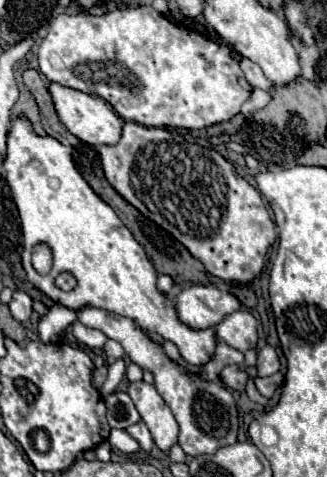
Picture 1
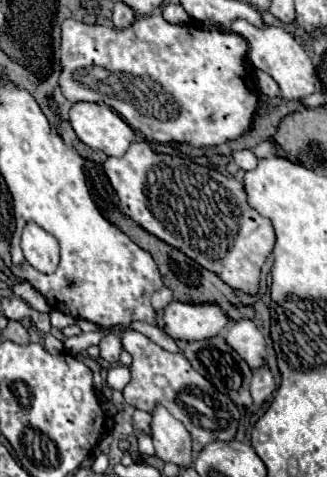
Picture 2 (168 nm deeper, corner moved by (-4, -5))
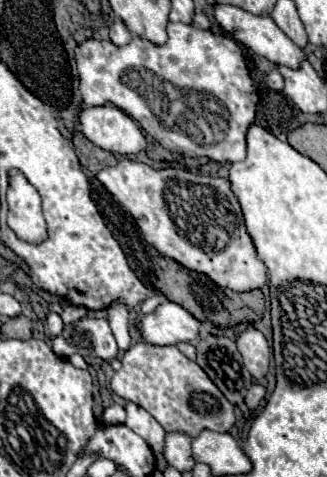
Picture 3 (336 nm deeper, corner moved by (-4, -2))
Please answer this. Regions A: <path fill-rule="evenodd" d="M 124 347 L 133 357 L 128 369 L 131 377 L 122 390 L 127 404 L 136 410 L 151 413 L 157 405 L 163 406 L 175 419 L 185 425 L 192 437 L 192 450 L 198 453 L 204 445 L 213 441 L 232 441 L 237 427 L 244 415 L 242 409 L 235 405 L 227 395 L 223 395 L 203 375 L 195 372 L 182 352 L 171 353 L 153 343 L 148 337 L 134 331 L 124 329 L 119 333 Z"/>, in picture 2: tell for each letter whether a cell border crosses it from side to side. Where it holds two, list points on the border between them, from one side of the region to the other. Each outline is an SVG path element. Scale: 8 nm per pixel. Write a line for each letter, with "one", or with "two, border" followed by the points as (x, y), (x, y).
A: one

